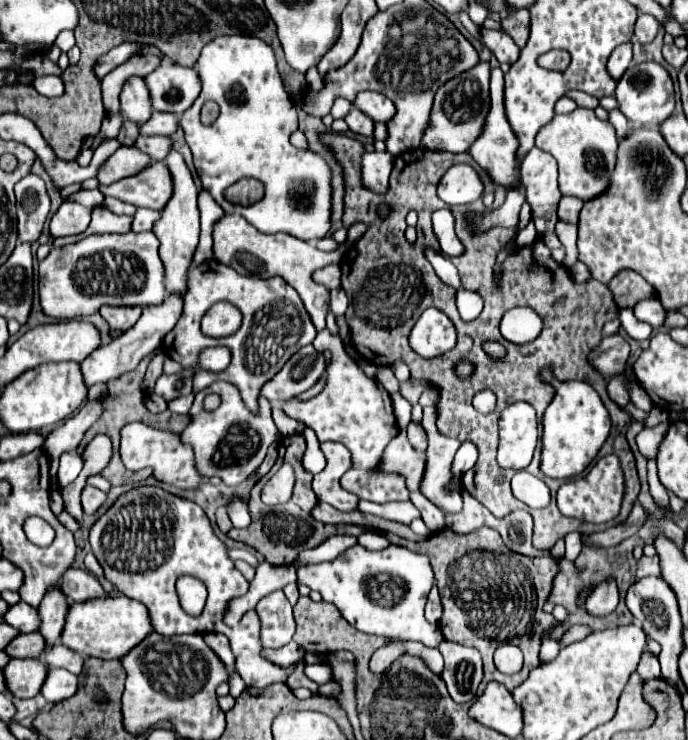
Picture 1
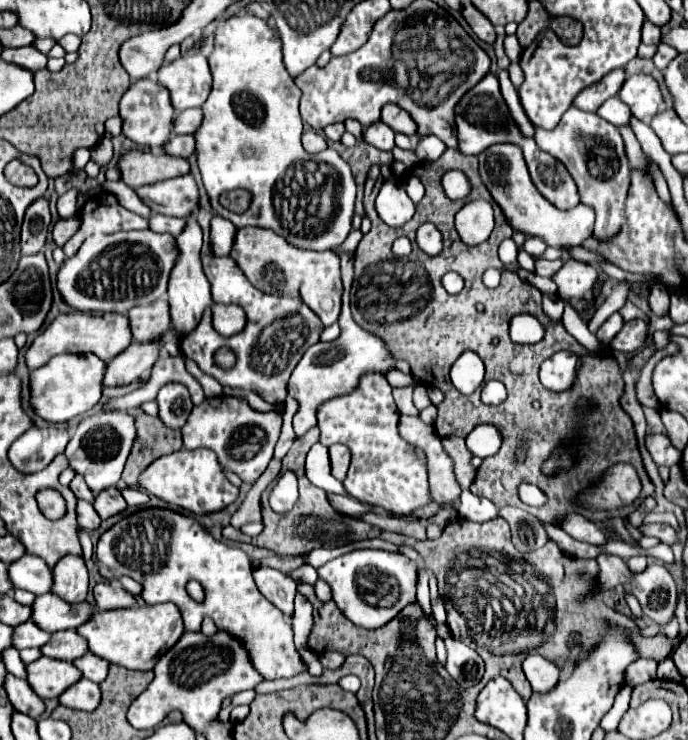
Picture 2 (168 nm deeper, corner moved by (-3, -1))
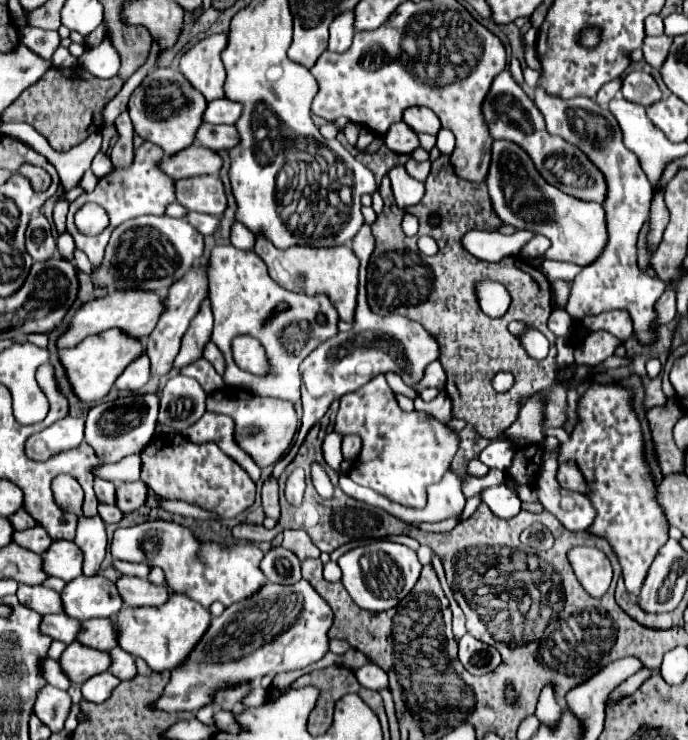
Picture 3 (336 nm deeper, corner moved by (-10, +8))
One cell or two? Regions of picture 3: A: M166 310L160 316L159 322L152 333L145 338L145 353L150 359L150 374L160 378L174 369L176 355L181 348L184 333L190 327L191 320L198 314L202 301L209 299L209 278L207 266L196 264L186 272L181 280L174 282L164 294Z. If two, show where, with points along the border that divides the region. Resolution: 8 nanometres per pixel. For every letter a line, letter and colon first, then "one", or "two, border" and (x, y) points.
A: one

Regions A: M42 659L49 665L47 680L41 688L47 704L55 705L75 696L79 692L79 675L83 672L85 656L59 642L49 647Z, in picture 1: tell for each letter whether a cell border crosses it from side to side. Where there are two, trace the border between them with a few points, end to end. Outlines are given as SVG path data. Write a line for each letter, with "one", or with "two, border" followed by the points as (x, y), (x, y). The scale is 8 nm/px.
A: two, border (49, 667), (63, 667), (78, 675)

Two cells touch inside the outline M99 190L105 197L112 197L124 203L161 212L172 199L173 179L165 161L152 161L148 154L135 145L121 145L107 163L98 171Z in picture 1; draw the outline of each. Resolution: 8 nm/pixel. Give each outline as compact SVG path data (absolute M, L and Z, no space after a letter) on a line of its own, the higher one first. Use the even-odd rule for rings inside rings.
M121 145L107 163L103 164L98 171L97 179L99 185L110 185L122 179L135 176L139 172L145 171L152 162L148 154L136 148L135 145Z
M152 161L145 171L114 184L99 185L99 190L105 197L161 212L172 199L172 173L165 161Z

